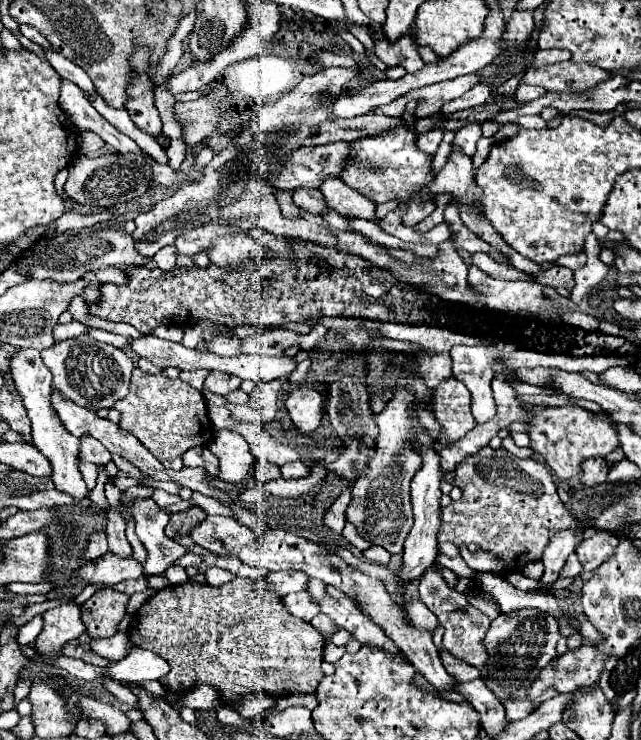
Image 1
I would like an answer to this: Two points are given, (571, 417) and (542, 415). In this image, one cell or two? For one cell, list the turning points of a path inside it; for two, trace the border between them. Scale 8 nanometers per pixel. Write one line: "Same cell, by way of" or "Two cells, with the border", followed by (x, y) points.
Same cell, by way of (555, 417)

